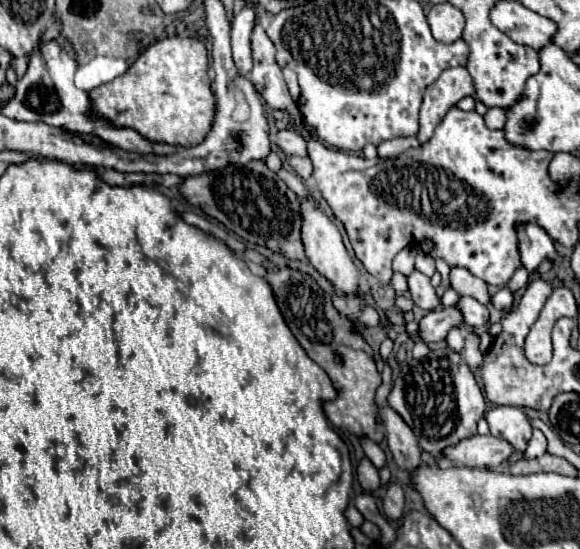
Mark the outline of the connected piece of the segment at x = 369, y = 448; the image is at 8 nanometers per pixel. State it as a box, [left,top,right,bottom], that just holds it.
[362,436,386,468]

